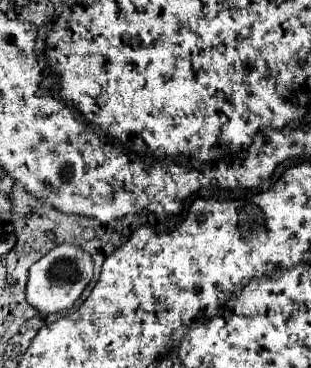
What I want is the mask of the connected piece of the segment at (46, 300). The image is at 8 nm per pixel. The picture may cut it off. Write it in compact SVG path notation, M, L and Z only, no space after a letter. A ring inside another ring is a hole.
M61 243L31 267L27 281L27 303L35 307L41 315L67 311L75 305L75 301L81 297L91 279L93 279L93 257L77 245Z

